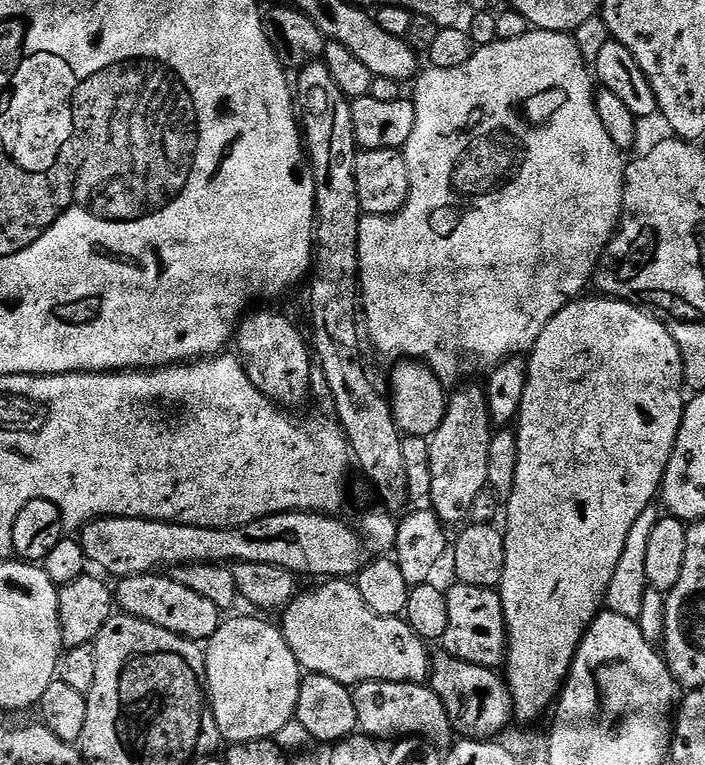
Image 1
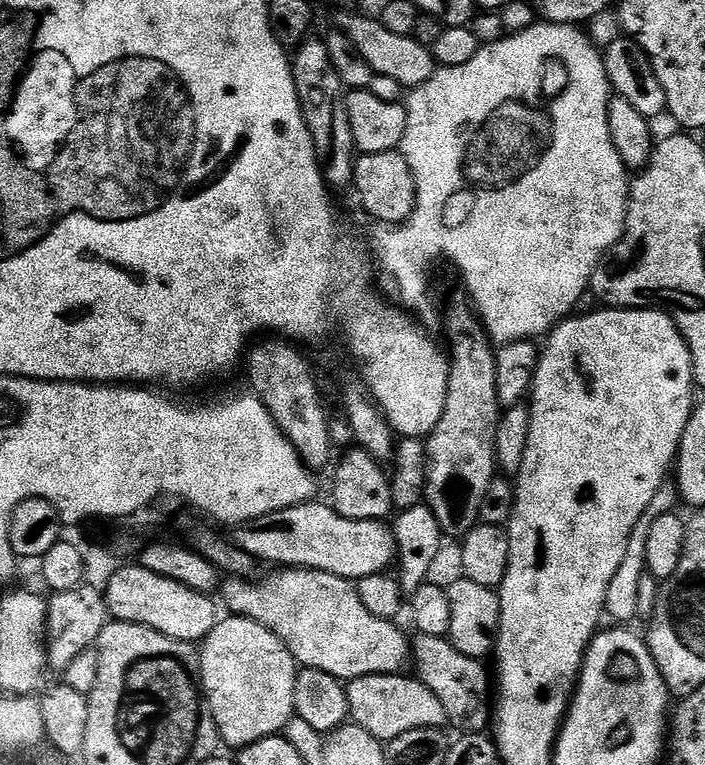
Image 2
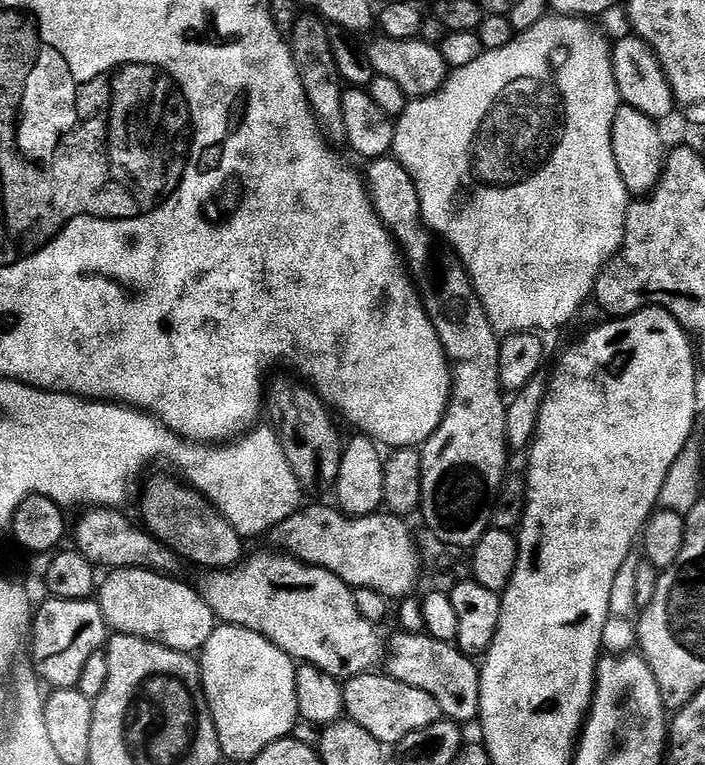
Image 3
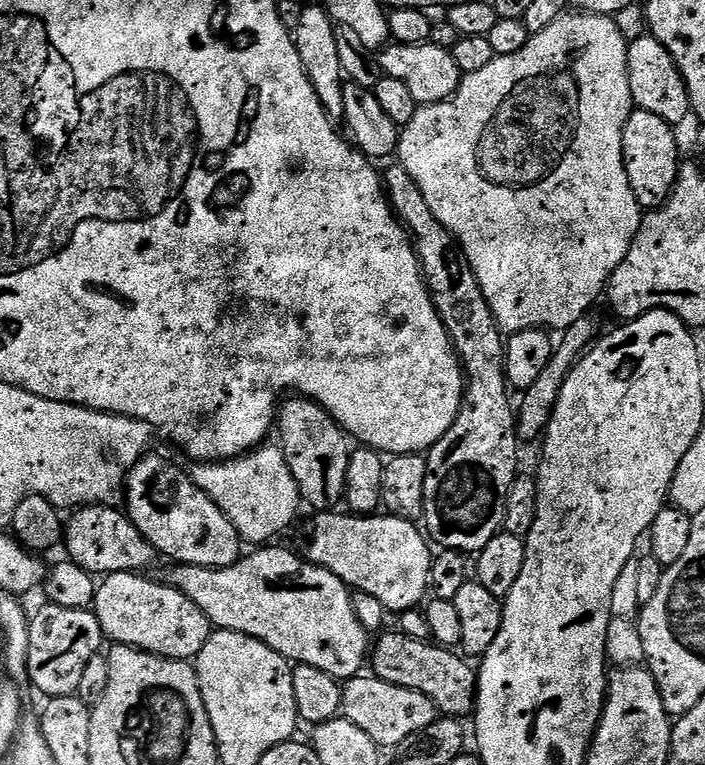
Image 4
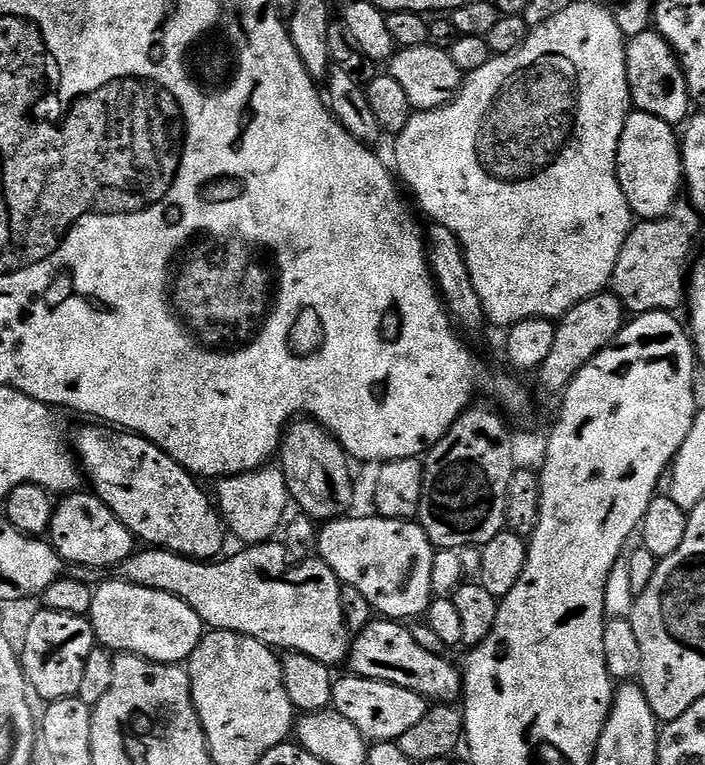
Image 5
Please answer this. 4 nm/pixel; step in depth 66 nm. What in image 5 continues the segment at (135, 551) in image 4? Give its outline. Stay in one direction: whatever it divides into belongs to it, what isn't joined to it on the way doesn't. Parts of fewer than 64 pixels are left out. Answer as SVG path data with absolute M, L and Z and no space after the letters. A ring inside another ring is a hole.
M88 490L70 492L55 501L46 536L61 561L78 568L115 569L134 551L134 537L130 529L122 526L114 510Z

